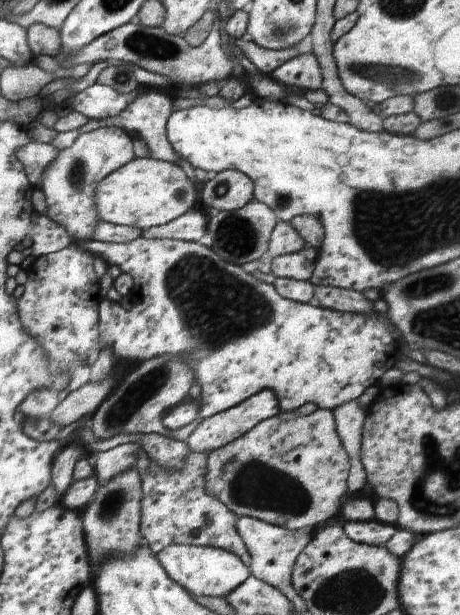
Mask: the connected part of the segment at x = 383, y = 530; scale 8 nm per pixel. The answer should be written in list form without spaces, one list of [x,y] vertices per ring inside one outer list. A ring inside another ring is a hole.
[[[343,520],[346,536],[354,542],[365,545],[384,547],[390,537],[396,532],[397,526],[384,524],[378,520],[370,522],[350,522]]]

